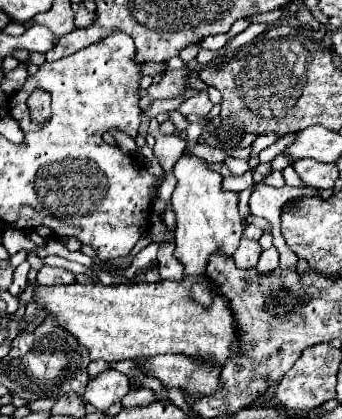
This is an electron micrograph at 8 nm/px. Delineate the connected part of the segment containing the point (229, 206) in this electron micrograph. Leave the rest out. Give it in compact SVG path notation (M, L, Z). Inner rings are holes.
M182 153L182 157L174 165L176 189L172 193L172 209L178 219L176 229L176 251L174 257L184 263L186 275L202 275L206 271L206 263L210 253L216 249L224 249L226 255L234 255L244 225L238 215L238 193L222 189L222 175L210 169L210 163L202 157Z

